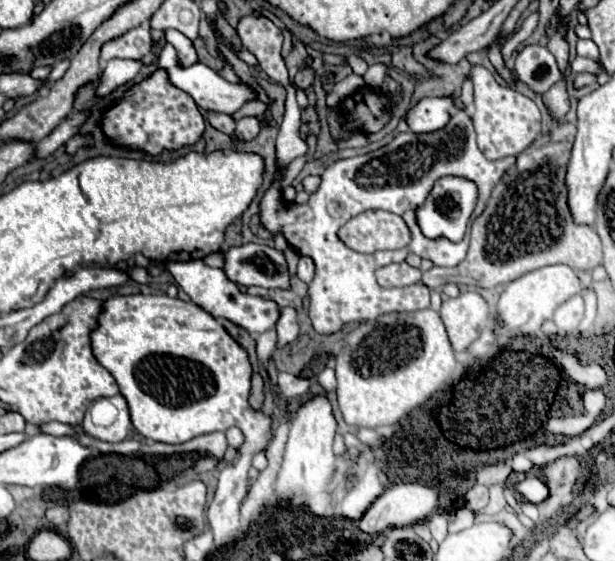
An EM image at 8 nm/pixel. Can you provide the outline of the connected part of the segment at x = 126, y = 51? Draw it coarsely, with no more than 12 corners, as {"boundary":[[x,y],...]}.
{"boundary":[[148,27],[104,43],[102,61],[142,59],[154,47]]}

